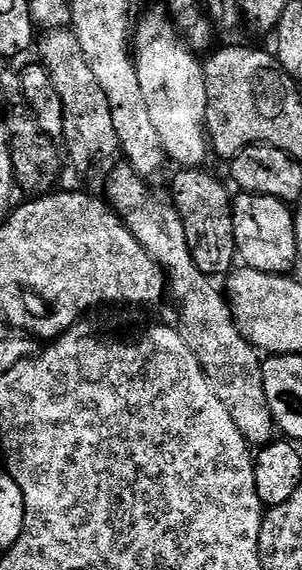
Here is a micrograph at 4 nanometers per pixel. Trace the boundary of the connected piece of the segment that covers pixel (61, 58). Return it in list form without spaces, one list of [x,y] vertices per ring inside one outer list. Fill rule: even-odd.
[[[50,29],[41,36],[36,51],[39,51],[40,62],[48,69],[48,77],[52,77],[52,85],[56,85],[56,93],[60,93],[60,101],[64,105],[64,129],[62,139],[68,159],[80,170],[86,171],[105,159],[119,154],[116,125],[112,125],[112,109],[108,105],[108,97],[104,97],[104,89],[100,89],[100,81],[96,81],[96,73],[92,73],[92,65],[88,65],[88,57],[84,57],[84,49],[80,49],[80,41],[70,29]]]

